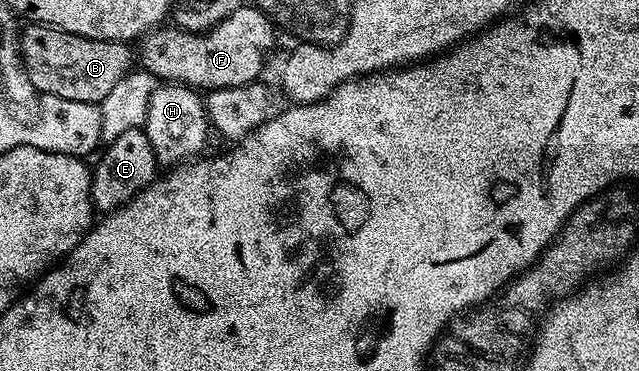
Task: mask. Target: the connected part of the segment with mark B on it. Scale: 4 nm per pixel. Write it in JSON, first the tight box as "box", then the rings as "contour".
{"box":[18,23,136,105],"contour":[[[44,23],[23,26],[18,41],[24,69],[28,69],[28,77],[32,80],[35,92],[99,105],[105,104],[112,95],[112,88],[129,75],[135,66],[136,51],[130,47],[133,46],[129,42],[80,37],[76,33],[47,27]]]}

